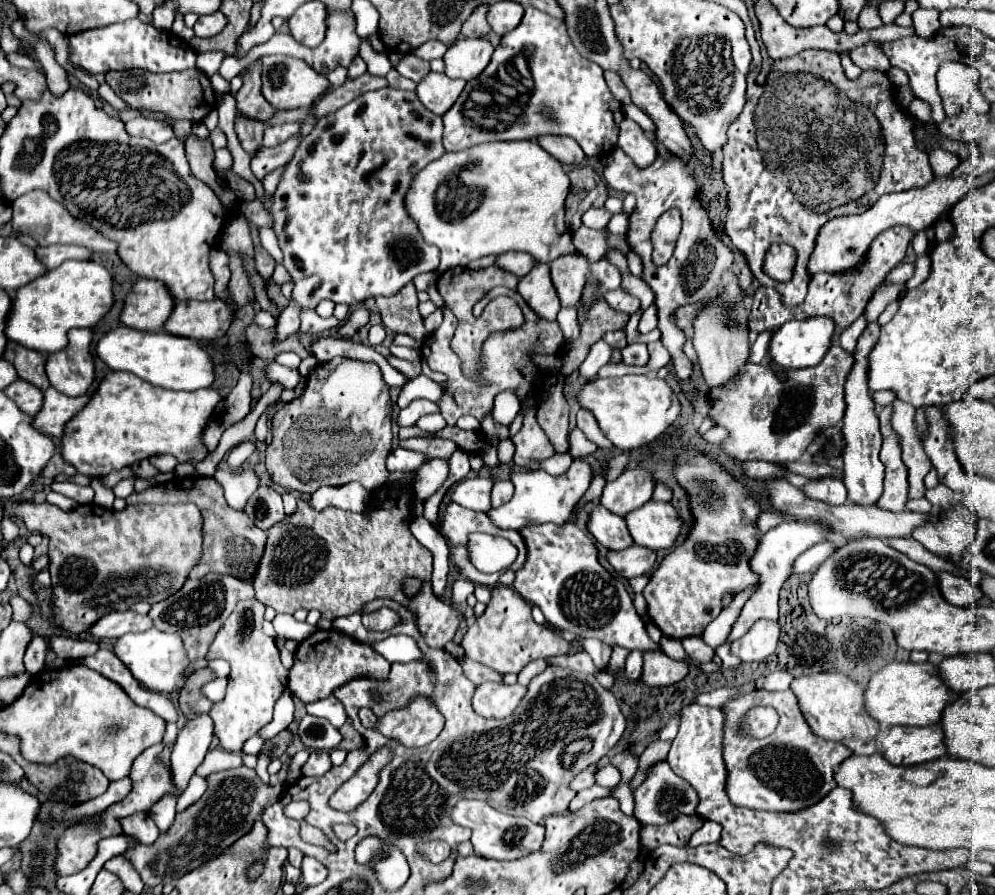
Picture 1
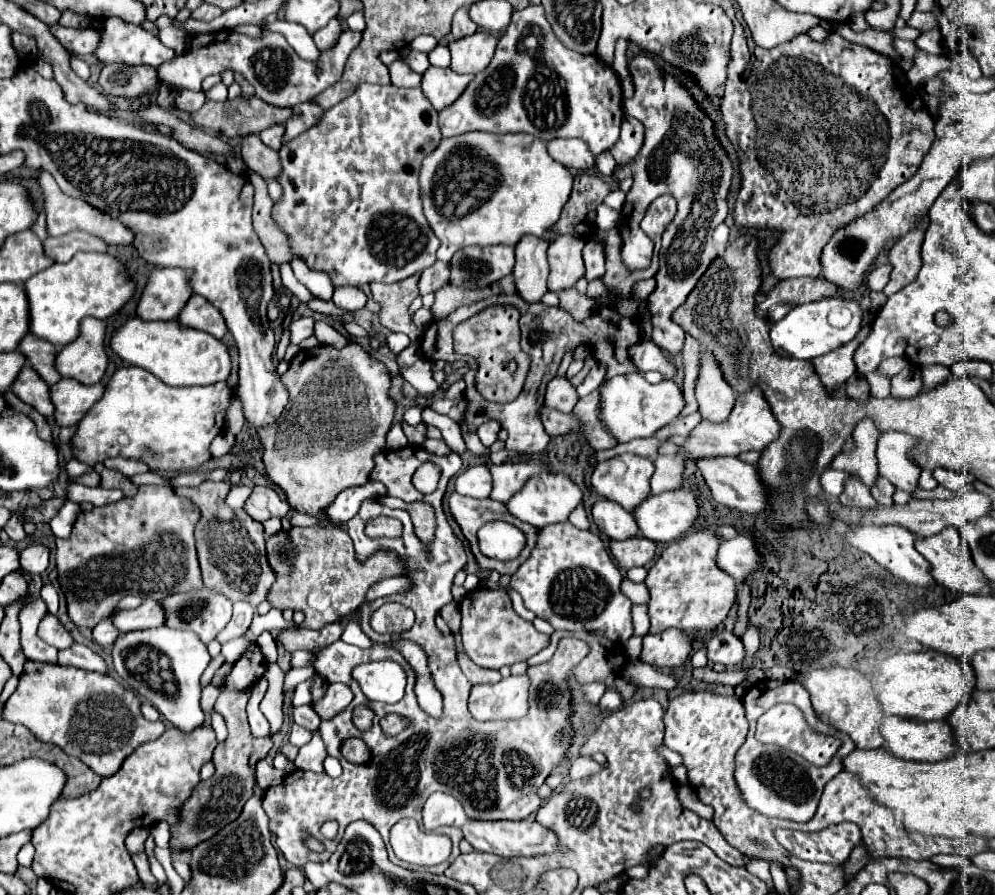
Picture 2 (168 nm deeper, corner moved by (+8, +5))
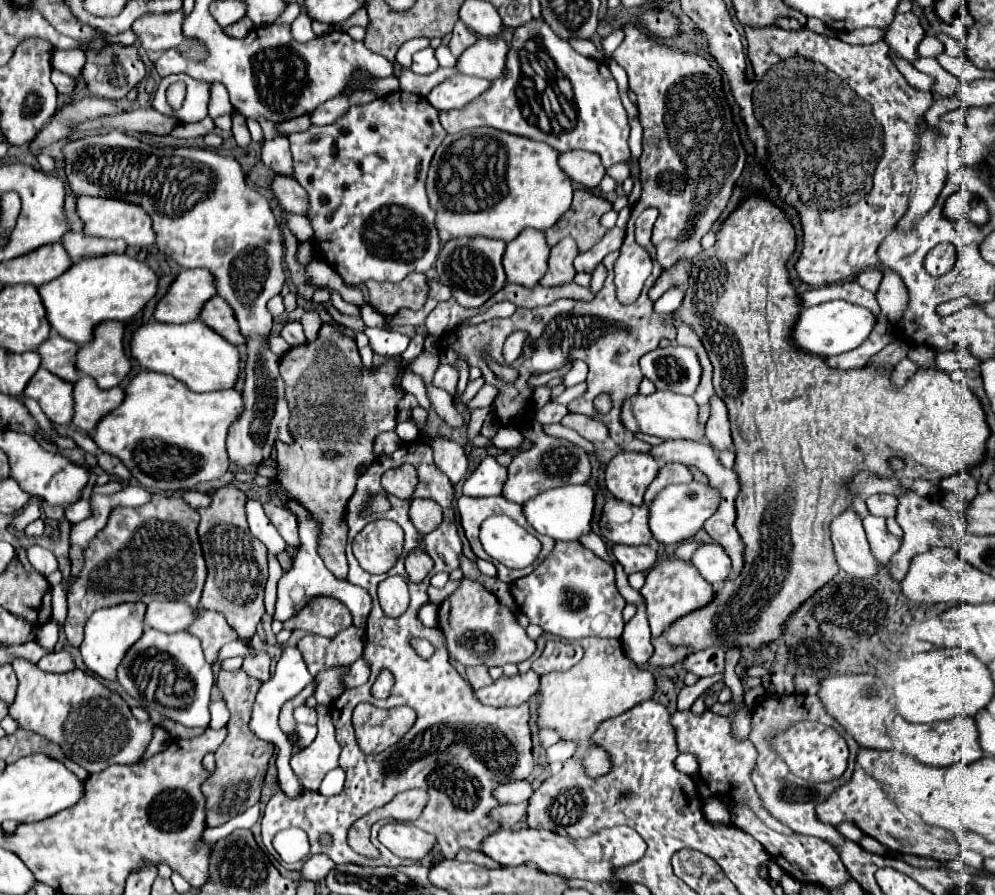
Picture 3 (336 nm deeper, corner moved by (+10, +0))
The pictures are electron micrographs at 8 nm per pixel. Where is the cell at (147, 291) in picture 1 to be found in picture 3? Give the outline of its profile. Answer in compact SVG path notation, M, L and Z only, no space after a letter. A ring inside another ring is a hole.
M205 268L181 270L155 306L155 320L185 324L197 320L203 304L215 296L213 276Z

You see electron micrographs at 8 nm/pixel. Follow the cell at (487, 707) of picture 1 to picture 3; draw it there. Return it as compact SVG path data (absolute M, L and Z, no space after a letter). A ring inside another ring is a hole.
M529 670L527 674L503 676L491 686L475 692L475 698L487 706L521 706L539 690L539 674Z

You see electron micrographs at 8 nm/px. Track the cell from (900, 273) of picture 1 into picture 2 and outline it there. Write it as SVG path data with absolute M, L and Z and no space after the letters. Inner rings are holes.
M887 263L871 269L865 277L865 285L869 287L869 291L881 291L889 281L889 273L891 273L891 265L887 267Z

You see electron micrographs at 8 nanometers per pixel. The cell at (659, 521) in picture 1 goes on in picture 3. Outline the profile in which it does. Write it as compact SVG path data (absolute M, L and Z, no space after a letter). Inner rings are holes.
M701 482L675 484L663 488L655 500L649 504L649 528L655 542L659 544L681 544L683 540L693 538L705 524L705 520L717 510L717 490Z

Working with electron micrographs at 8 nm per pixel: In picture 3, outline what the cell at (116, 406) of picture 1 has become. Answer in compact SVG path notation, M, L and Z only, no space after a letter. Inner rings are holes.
M141 370L137 376L129 380L125 388L123 404L117 410L103 416L101 422L97 422L93 440L105 454L119 458L131 470L133 478L139 480L141 486L155 490L171 490L171 492L193 490L197 484L219 480L227 472L229 466L229 458L225 450L227 428L235 420L235 416L241 414L241 408L243 408L243 400L237 390L195 394L189 392L189 388L185 388L181 382L173 380L171 376L151 370Z

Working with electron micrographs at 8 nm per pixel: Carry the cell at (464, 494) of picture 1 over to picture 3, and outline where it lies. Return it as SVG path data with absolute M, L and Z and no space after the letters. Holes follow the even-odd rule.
M485 458L463 482L463 494L473 498L499 496L503 484L505 484L505 468L497 464L495 458Z

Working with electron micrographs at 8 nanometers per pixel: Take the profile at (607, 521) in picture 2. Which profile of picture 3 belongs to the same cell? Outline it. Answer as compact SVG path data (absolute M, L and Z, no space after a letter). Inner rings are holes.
M611 498L603 506L601 516L601 528L603 538L615 542L615 544L649 544L651 532L649 532L649 510L647 506L631 506L617 498Z

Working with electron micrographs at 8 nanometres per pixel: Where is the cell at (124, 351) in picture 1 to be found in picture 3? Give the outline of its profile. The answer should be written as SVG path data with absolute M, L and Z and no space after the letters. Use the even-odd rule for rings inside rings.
M201 320L187 324L163 324L145 322L129 340L131 356L145 370L169 374L183 382L191 392L213 392L233 388L239 374L239 352L225 338L207 328Z

